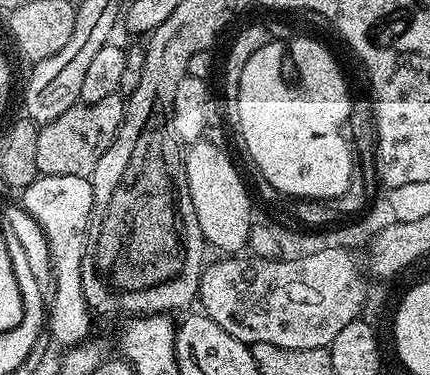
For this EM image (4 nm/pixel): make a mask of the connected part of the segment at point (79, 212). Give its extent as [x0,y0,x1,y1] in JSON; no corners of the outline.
[21,176,93,346]

